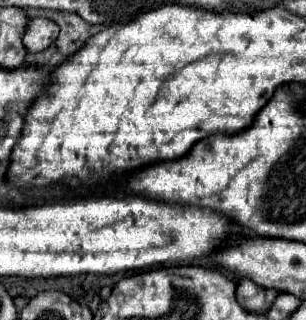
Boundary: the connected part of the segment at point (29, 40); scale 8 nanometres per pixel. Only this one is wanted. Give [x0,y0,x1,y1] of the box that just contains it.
[22,19,58,53]

